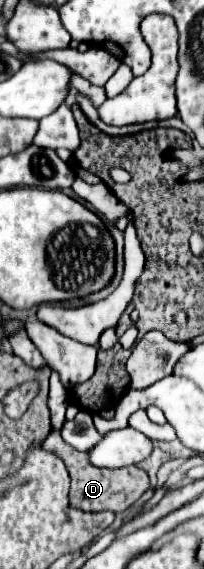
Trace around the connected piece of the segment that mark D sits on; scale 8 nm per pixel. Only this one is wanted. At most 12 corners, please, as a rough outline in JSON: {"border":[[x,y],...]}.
{"border":[[51,430],[43,446],[71,476],[69,504],[123,512],[149,488],[137,468],[97,468]]}

